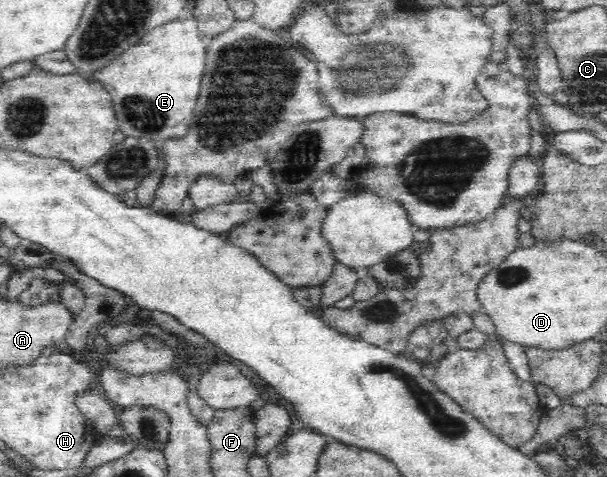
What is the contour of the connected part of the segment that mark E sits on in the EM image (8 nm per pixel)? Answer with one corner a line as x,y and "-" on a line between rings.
188,16
182,22
176,20
152,28
136,46
130,46
110,64
94,72
94,78
104,82
114,98
117,124
126,137
144,137
163,143
188,134
204,72
204,40
196,24
197,20

